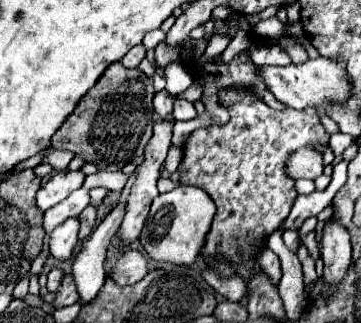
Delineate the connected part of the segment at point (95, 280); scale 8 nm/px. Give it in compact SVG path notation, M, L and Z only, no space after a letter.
M137 171L131 173L127 185L123 187L117 207L85 239L83 249L79 251L79 255L73 261L73 277L77 283L77 291L81 295L79 297L81 303L93 301L105 283L105 269L103 269L105 251L107 251L107 245L111 243L111 239L115 237L115 233L119 231L121 219L125 217L125 199L129 199L129 187L133 187L133 179L137 179Z

